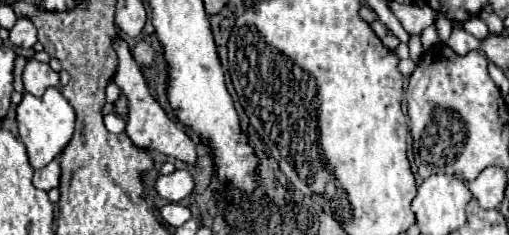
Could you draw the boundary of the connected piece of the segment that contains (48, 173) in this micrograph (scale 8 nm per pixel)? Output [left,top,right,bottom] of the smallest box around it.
[34,161,60,191]

